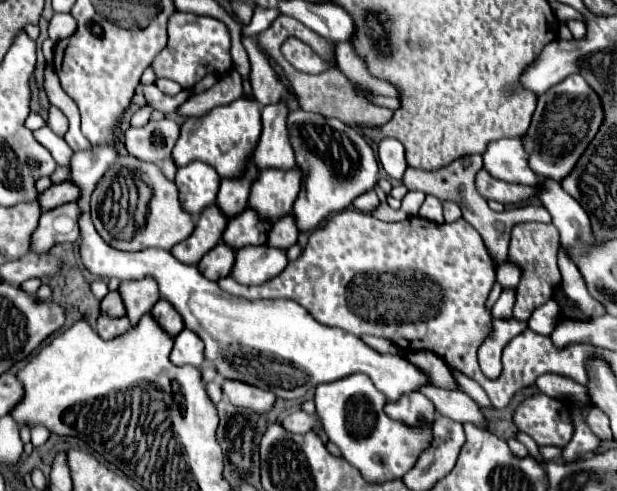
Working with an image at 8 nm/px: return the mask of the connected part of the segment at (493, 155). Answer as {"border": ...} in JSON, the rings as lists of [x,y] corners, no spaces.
{"border":[[[524,135],[512,137],[512,139],[500,139],[490,143],[484,159],[484,169],[492,171],[494,177],[508,181],[508,183],[520,183],[520,185],[538,185],[542,177],[538,177],[530,165],[528,165],[528,153],[524,151],[522,143]]]}

